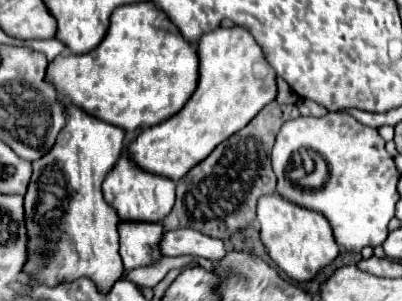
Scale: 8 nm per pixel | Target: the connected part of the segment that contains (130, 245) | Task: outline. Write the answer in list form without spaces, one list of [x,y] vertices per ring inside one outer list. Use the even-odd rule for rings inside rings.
[[[120,221],[120,257],[124,269],[144,267],[160,259],[158,243],[164,233],[162,223],[144,223],[144,221]]]

